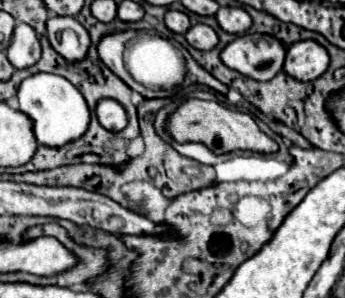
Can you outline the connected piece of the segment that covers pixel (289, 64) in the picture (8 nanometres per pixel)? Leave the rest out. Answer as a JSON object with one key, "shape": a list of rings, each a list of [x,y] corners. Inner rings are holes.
{"shape":[[[306,39],[288,47],[284,71],[298,81],[314,81],[328,69],[328,63],[328,51],[320,43]]]}

